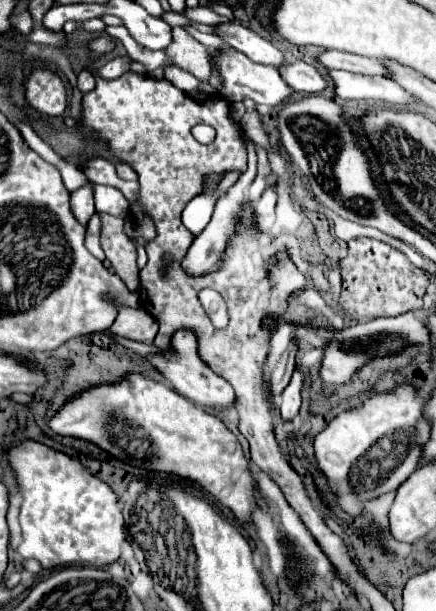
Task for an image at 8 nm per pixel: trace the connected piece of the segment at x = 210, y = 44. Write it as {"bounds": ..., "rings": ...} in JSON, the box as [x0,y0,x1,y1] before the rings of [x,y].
{"bounds":[184,26,226,52],"rings":[[[192,26],[184,27],[197,41],[201,42],[205,47],[209,48],[209,52],[216,52],[226,47],[222,39],[213,34],[207,34],[198,31]]]}

